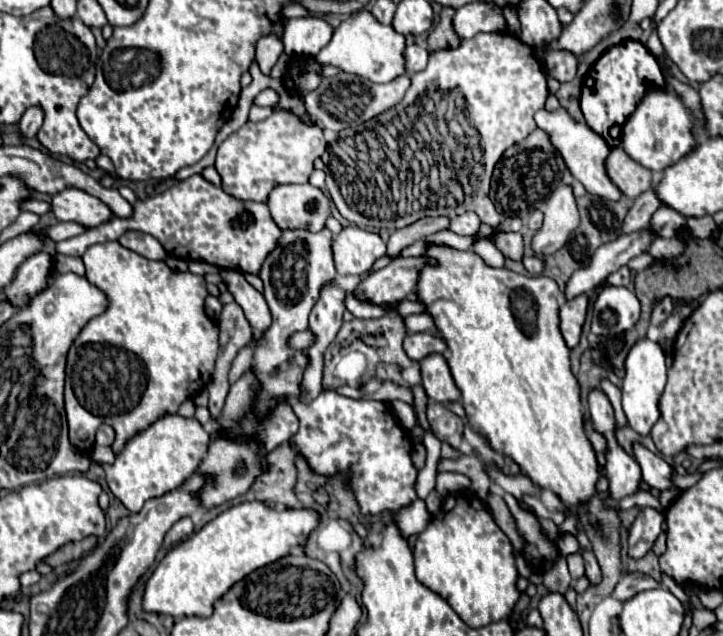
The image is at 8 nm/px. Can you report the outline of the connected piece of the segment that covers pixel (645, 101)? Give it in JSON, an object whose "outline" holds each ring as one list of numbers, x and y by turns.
{"outline":[[651,88,641,98,637,110,623,124,621,132,623,150,641,166,651,172,661,172,663,168,679,162,695,148,693,136,693,116,683,104,681,96,671,88]]}

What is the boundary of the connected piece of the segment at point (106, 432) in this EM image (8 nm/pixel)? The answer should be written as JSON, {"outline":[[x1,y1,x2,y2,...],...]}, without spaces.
{"outline":[[101,424,99,430,97,430,97,444,101,446,111,446,115,440,115,430,107,424]]}

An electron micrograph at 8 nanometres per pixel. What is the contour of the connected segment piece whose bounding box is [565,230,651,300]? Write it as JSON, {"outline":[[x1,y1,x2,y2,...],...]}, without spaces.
{"outline":[[647,230,635,232,635,236,619,236,617,240,603,244,603,248,595,250,589,266,575,270,573,276,567,280,565,298,571,300,579,294,591,292,609,274,617,272,631,258,643,254,647,250,647,244,651,244,651,236,647,236]]}

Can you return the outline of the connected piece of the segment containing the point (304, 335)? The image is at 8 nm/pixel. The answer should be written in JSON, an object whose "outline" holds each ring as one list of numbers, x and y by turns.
{"outline":[[309,330,305,332,295,332,289,336,287,340,287,346,293,348,293,350,303,350,303,348,309,348,311,346,311,340,313,340,313,334]]}

